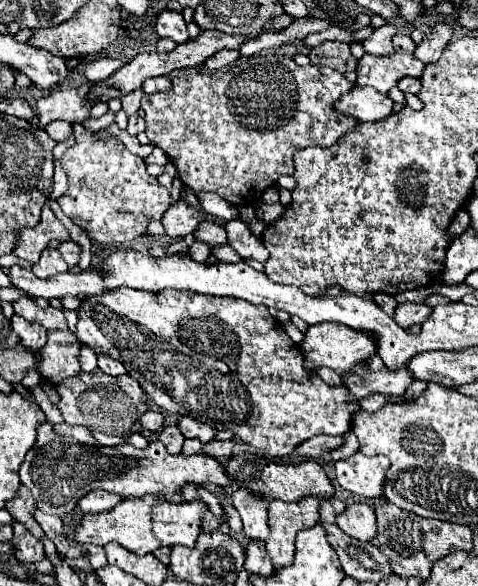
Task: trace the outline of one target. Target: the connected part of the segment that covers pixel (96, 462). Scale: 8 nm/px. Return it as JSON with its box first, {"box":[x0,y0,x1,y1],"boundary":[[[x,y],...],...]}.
{"box":[20,422,230,517],"boundary":[[[48,422],[38,427],[38,439],[20,467],[20,481],[32,491],[38,509],[58,517],[72,513],[80,497],[94,489],[116,493],[120,497],[172,497],[188,483],[214,483],[218,487],[228,487],[230,477],[226,475],[228,473],[218,459],[202,453],[190,457],[170,455],[158,439],[150,441],[146,449],[136,449],[130,443],[116,447],[76,443],[72,437],[56,435]]]}

